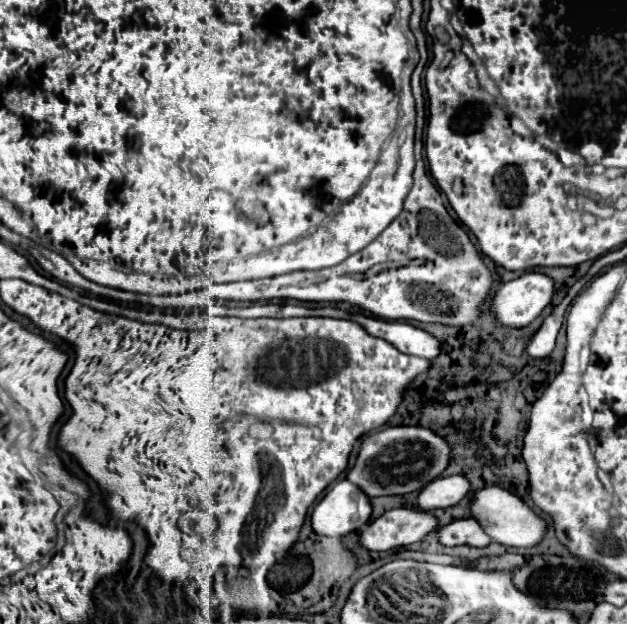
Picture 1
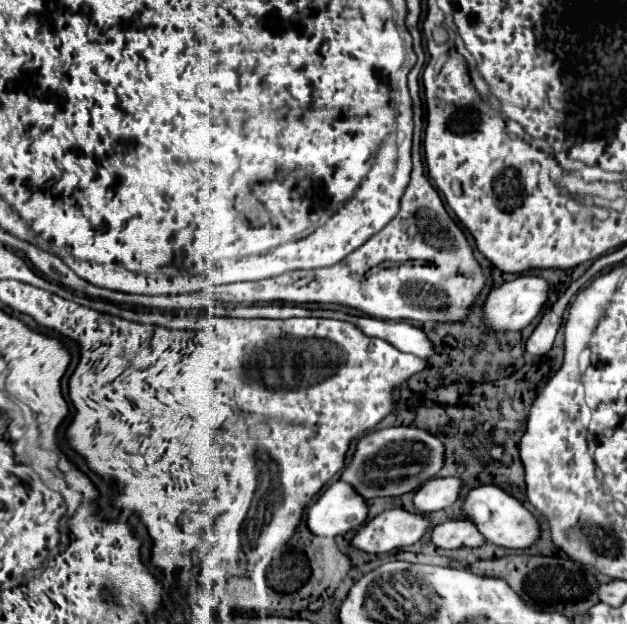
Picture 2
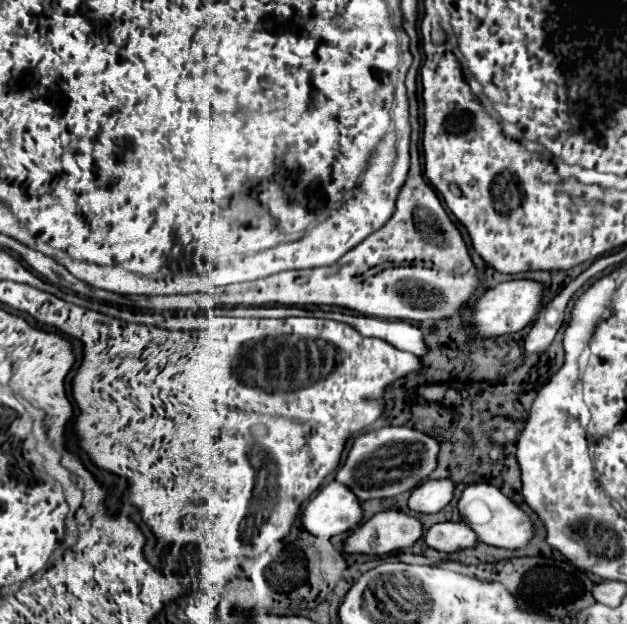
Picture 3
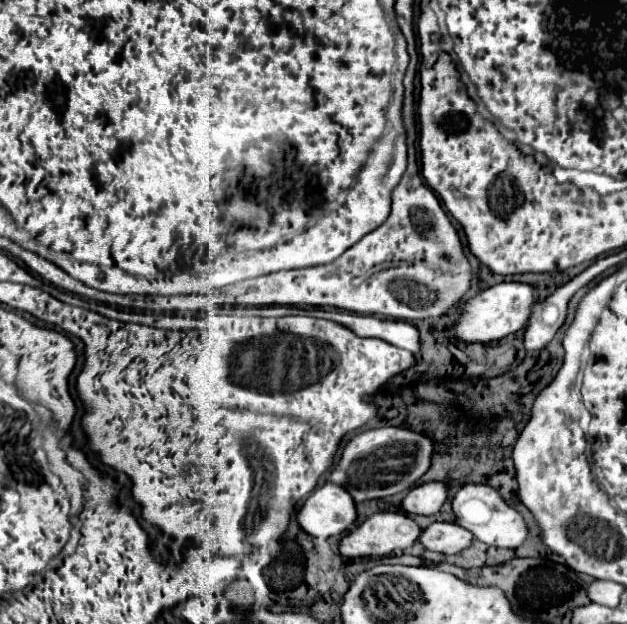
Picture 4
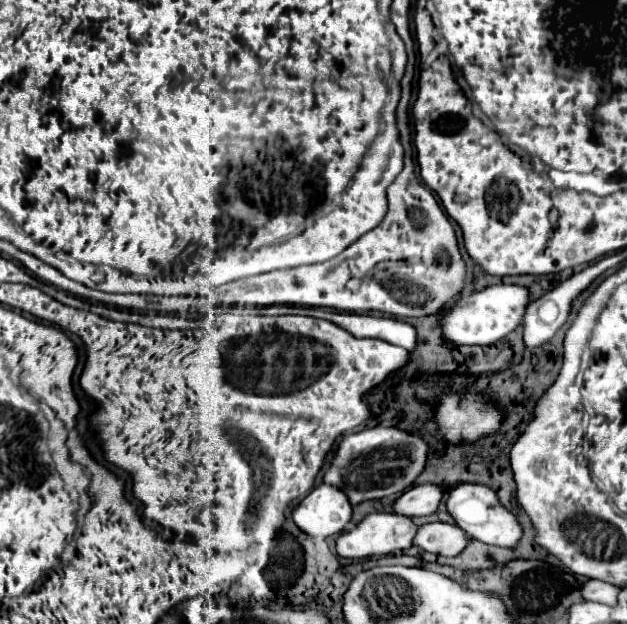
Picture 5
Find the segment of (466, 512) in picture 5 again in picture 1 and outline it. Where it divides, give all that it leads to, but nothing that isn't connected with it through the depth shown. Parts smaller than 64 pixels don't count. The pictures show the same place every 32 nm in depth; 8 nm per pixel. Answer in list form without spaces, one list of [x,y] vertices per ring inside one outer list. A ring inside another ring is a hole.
[[[498,486],[484,488],[484,492],[474,494],[472,518],[476,518],[482,524],[482,528],[492,536],[492,542],[500,542],[514,548],[536,546],[546,538],[548,532],[548,524],[544,518],[540,518],[522,498]]]

